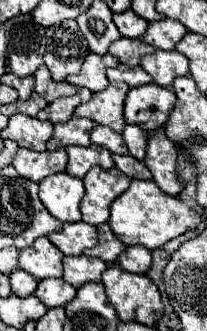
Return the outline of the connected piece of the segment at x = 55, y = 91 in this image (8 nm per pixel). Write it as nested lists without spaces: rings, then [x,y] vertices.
[[[42,65],[42,67],[34,73],[34,79],[36,79],[34,91],[36,91],[40,97],[44,97],[48,103],[52,103],[52,101],[58,99],[58,97],[68,97],[68,95],[76,95],[76,93],[78,93],[78,87],[74,87],[74,85],[70,85],[70,83],[66,83],[66,81],[64,81],[64,83],[52,81],[46,65]]]

